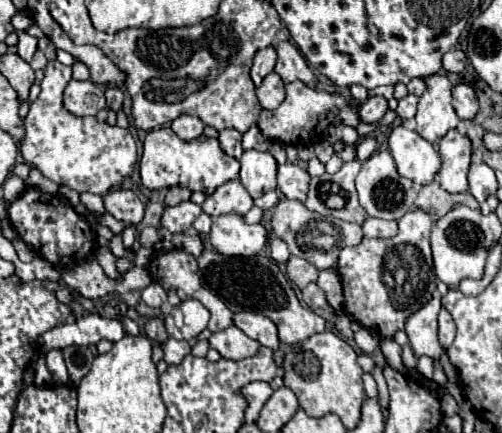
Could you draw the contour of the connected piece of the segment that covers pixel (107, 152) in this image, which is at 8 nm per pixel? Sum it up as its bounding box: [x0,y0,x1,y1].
[21,61,137,195]

